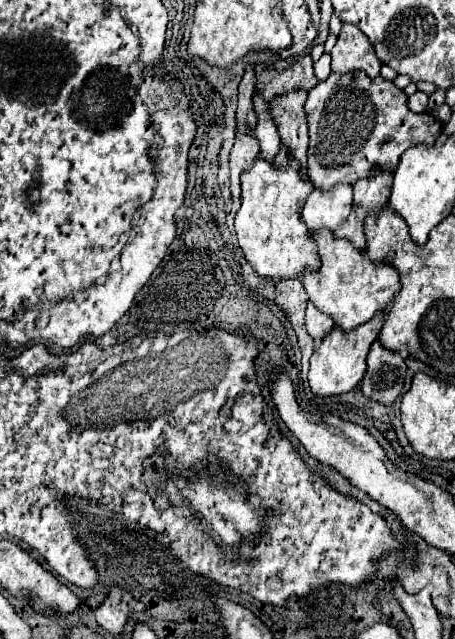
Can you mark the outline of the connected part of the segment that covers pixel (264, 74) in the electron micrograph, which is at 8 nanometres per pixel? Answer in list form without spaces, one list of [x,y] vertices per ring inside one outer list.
[[[303,54],[299,60],[295,60],[289,68],[277,72],[271,72],[271,66],[257,64],[257,90],[263,94],[265,100],[271,100],[277,94],[285,94],[291,90],[311,90],[319,80],[313,74],[313,62],[309,54]]]

